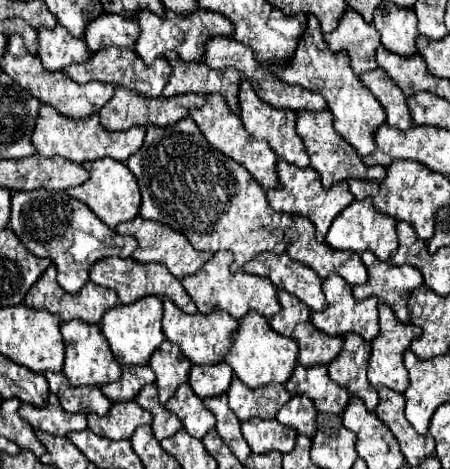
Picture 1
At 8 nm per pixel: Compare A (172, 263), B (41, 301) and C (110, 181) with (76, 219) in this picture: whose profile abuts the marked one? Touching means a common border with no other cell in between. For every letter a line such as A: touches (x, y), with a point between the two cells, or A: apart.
A: touches (129, 235)
B: touches (62, 287)
C: touches (89, 209)

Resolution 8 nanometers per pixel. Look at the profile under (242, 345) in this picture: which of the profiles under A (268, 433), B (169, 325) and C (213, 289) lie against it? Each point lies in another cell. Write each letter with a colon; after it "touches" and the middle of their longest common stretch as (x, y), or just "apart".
A: apart
B: touches (232, 341)
C: touches (257, 313)

